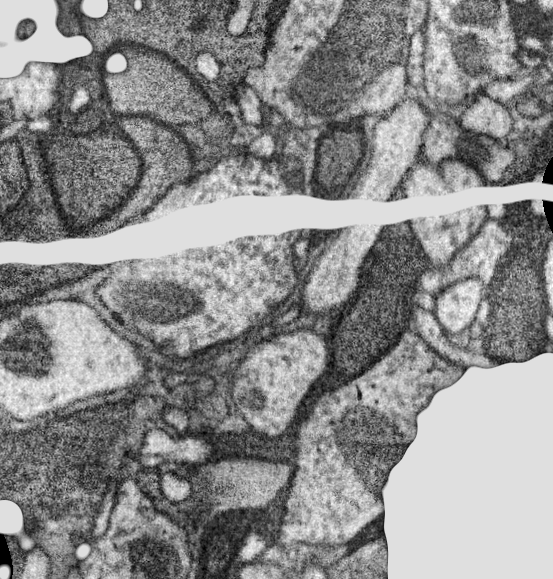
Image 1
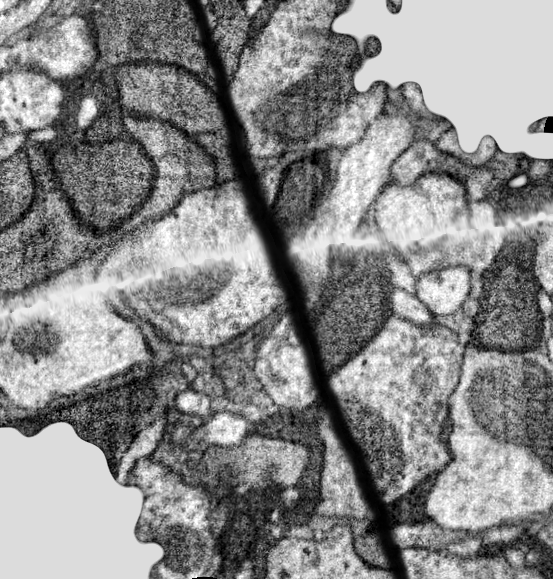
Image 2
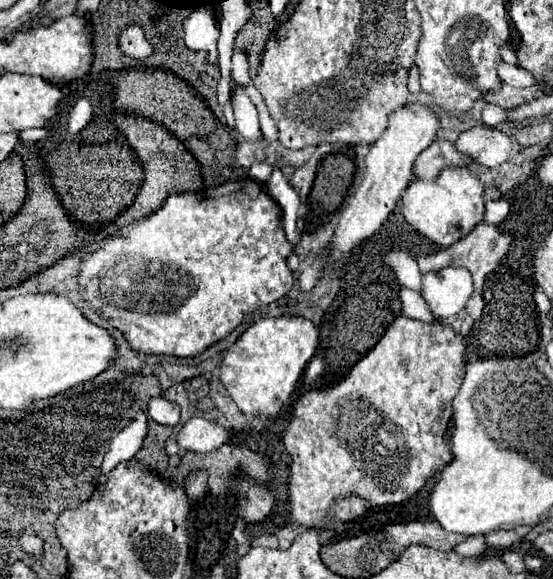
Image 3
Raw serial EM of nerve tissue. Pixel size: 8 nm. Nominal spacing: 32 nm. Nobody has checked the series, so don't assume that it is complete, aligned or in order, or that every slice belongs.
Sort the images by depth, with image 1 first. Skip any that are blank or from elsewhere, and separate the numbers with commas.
1, 2, 3

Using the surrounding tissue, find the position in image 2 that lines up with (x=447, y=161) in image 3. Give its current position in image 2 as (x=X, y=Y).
(x=425, y=164)

